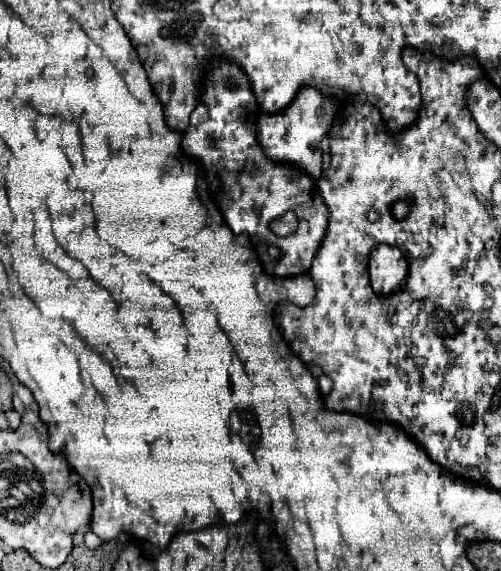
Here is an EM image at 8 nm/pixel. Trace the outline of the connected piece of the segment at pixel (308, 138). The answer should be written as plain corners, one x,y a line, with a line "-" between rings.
304,87
300,91
300,95
296,95
296,101
286,107
284,111
276,113
276,115
268,115
262,113
258,117
258,143
262,147
262,151
266,153
266,157
270,157
272,161
280,161
280,163
288,163
294,165
298,169
302,169
310,179
318,181
322,175
322,137
324,133
330,131
334,115
336,115
338,105
326,97
322,97
316,89
312,87

